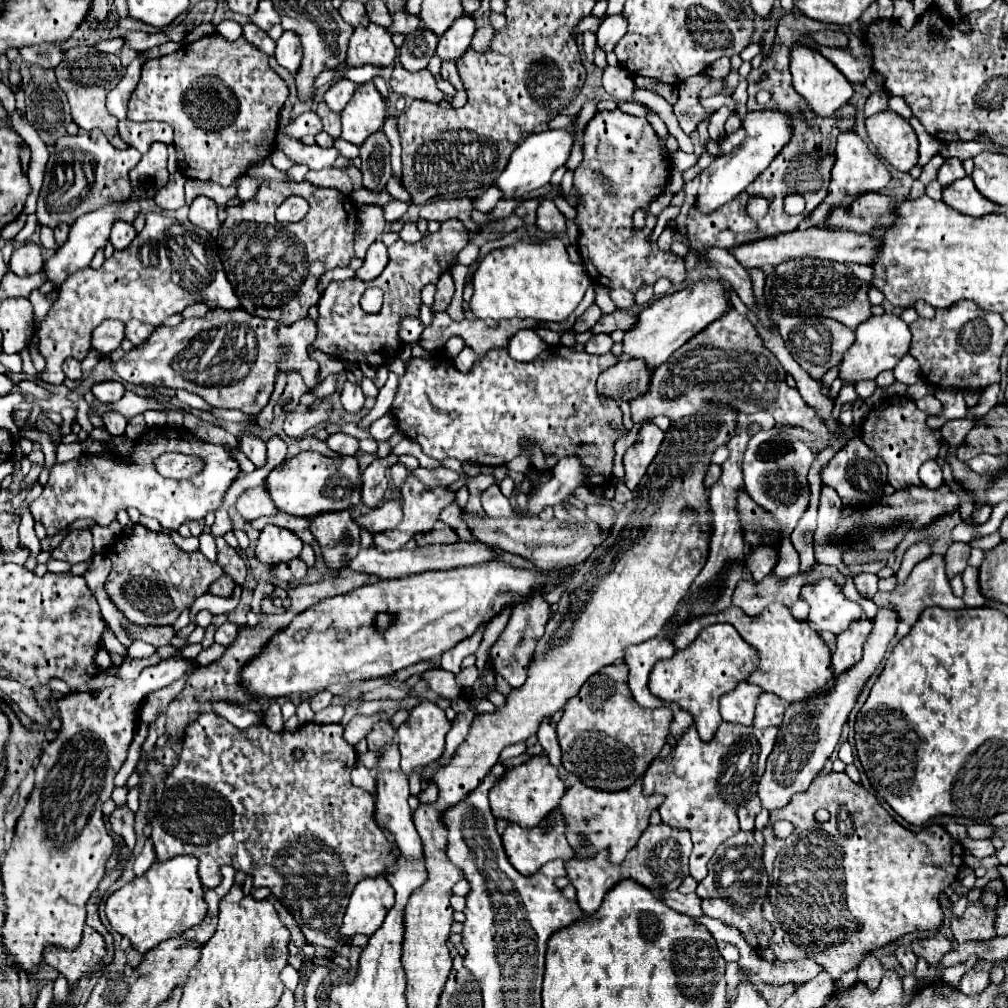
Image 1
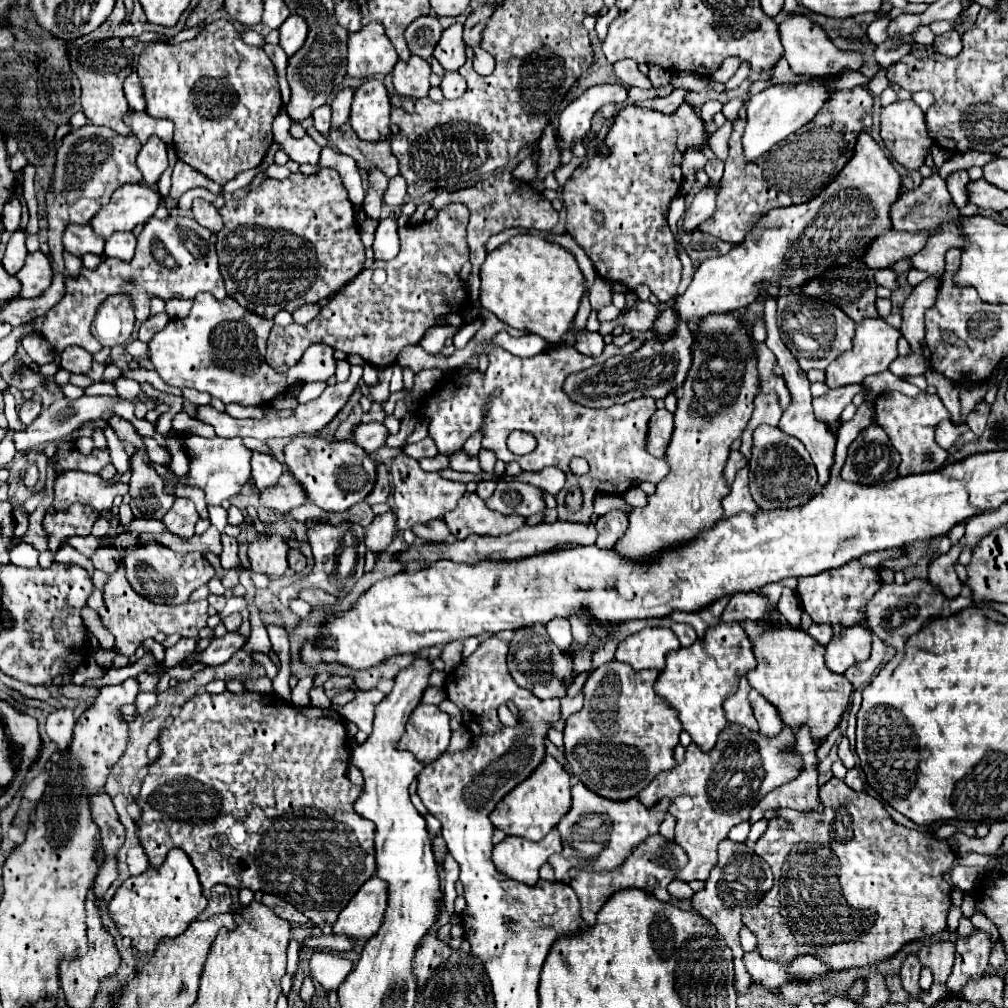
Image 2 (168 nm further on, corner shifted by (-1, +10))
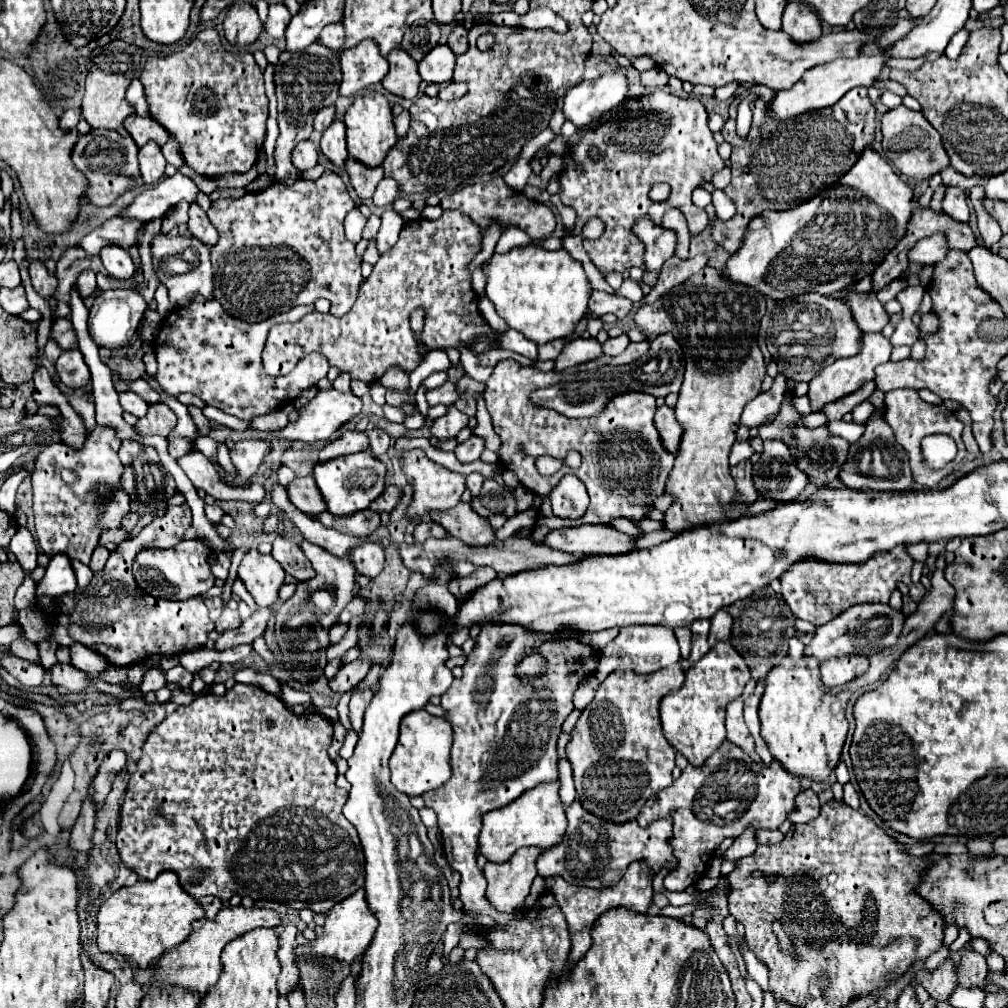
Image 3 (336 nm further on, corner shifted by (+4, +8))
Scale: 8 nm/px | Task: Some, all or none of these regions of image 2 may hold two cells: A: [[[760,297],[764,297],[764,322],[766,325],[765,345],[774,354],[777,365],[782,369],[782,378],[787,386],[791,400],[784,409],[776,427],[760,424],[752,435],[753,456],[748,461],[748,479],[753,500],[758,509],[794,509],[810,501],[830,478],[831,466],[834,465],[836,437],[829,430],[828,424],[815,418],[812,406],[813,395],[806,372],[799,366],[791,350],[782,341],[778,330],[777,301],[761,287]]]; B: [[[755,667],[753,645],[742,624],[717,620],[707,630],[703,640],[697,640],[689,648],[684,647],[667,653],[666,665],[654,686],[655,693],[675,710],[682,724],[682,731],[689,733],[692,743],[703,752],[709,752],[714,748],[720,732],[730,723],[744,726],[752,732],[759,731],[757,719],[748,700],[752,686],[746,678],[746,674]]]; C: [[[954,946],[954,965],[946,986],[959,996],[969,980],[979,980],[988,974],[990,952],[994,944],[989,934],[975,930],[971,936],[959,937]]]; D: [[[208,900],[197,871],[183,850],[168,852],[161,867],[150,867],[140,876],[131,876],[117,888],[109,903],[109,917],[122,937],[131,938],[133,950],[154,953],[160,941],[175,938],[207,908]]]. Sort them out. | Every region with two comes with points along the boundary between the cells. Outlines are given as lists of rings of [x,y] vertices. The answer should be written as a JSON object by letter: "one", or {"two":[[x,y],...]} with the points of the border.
{"A":{"two":[[775,427],[796,437],[804,445],[815,468],[817,483],[820,486]]},"B":{"two":[[745,676],[738,681],[737,688],[722,703],[725,719],[729,723]]},"C":"one","D":"one"}

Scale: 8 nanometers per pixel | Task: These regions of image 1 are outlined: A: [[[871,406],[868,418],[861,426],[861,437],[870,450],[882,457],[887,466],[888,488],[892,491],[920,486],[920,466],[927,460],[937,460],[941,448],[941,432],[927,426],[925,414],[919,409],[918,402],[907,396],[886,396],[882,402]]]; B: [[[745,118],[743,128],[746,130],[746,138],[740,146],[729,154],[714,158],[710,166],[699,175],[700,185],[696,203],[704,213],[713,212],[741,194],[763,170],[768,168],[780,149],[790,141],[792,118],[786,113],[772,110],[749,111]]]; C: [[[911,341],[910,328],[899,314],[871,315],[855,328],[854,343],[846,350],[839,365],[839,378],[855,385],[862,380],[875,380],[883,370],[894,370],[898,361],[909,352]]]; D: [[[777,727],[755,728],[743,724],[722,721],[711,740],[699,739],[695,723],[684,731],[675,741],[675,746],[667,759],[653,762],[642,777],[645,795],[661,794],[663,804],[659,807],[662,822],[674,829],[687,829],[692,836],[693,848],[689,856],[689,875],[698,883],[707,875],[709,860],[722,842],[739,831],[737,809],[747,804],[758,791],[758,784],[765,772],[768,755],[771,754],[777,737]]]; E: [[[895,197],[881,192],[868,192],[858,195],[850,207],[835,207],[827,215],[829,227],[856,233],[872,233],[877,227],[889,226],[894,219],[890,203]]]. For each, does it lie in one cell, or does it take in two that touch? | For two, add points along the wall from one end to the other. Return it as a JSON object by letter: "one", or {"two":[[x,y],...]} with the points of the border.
{"A":"one","B":"one","C":"one","D":"one","E":"one"}

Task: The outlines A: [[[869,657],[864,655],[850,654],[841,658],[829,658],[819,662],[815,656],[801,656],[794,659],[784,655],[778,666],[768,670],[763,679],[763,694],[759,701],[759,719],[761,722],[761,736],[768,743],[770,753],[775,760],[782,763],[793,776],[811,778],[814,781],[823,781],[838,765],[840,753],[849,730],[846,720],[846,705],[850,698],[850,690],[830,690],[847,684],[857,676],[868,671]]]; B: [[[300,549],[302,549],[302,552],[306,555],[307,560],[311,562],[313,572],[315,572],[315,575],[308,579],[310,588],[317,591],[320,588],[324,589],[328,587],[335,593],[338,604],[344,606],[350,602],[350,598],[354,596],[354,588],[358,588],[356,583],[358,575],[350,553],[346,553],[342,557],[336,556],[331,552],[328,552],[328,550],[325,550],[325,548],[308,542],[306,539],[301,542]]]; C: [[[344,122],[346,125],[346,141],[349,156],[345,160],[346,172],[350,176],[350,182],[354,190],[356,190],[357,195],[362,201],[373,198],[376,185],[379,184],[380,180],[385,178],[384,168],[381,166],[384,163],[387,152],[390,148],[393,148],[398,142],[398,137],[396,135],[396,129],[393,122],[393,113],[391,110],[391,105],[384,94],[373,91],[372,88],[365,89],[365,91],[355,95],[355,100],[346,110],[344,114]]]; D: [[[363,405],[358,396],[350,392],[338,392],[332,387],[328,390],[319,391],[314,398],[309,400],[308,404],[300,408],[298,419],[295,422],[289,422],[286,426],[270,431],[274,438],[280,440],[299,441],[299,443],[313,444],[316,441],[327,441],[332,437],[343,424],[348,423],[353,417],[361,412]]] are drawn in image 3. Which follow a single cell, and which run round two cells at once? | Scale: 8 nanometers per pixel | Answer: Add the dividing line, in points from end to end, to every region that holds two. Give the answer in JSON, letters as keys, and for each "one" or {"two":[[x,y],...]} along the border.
{"A":{"two":[[821,663],[818,666],[820,678],[830,687]]},"B":"one","C":{"two":[[349,155],[367,165],[380,165]]},"D":"one"}

